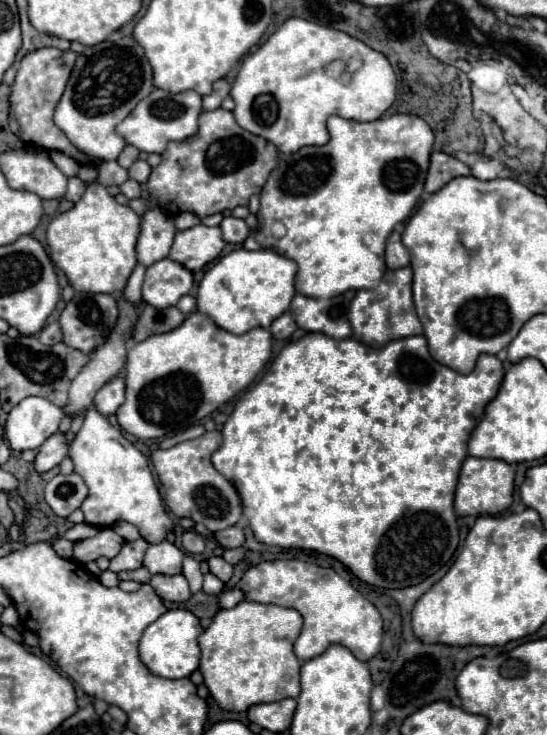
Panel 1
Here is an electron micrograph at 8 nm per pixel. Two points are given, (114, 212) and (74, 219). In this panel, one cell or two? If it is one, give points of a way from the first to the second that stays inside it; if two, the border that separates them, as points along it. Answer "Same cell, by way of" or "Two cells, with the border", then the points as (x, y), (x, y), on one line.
Same cell, by way of (100, 221)

